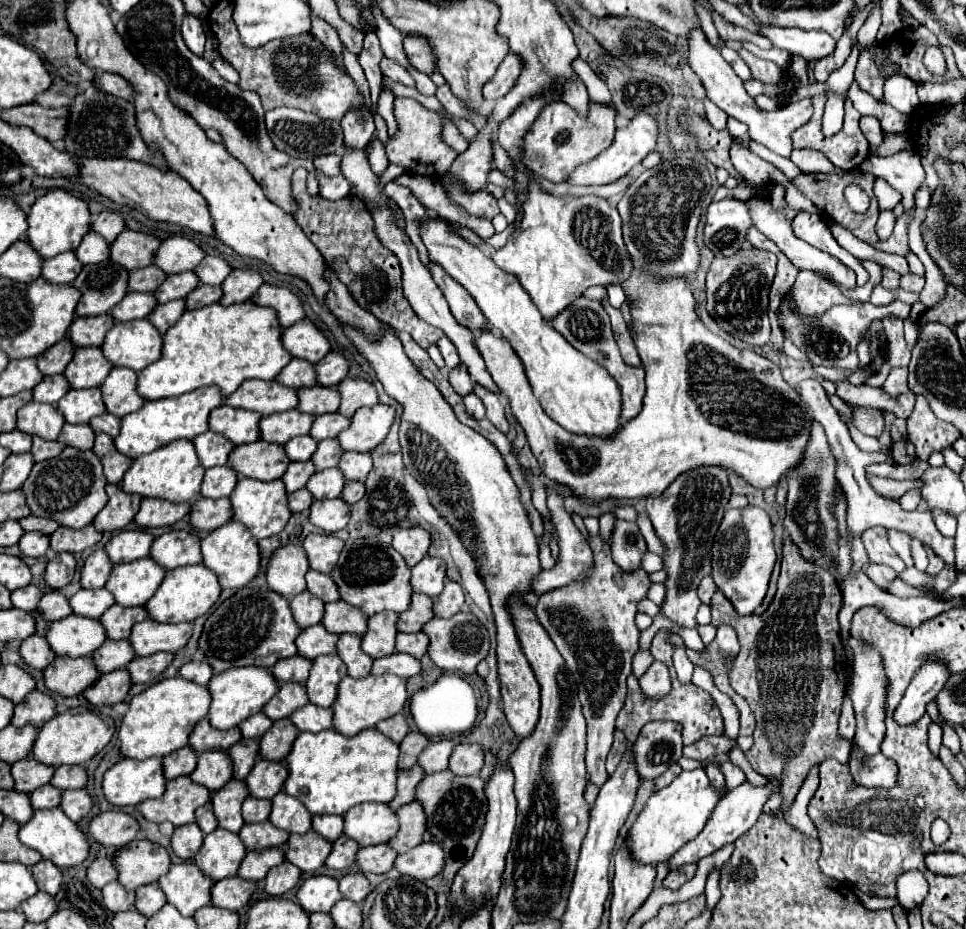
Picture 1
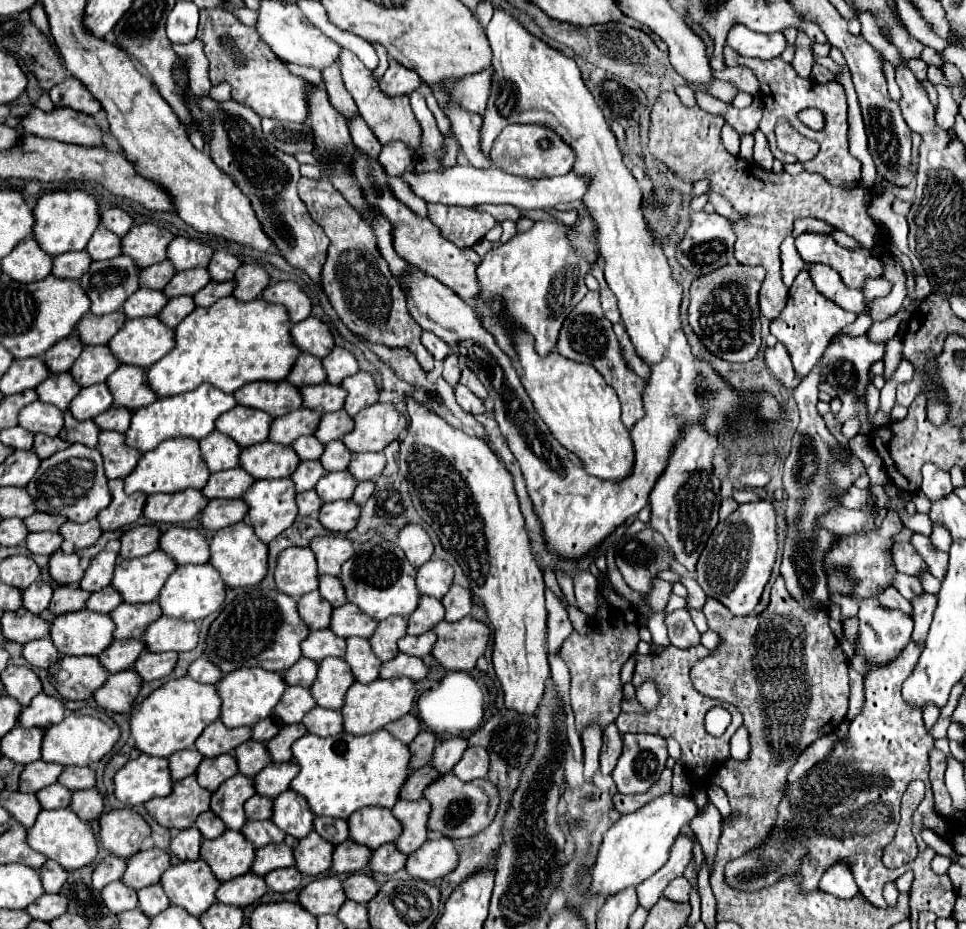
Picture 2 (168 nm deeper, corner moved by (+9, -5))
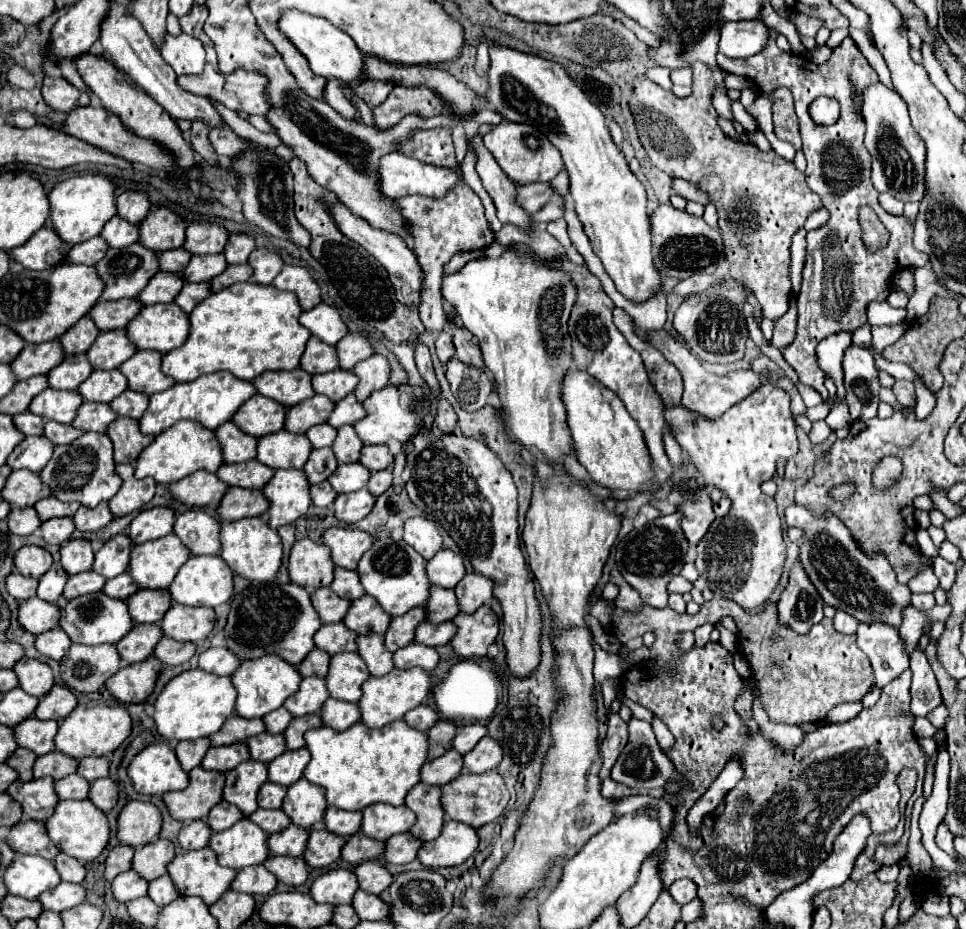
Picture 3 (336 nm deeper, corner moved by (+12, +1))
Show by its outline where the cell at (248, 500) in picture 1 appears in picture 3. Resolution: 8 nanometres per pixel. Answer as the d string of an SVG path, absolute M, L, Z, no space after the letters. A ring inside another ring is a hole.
M276 470L260 488L268 500L268 526L278 530L300 518L310 506L310 484L302 470Z

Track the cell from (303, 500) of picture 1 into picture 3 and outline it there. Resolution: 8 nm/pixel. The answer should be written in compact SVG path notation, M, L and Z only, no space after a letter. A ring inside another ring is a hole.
M328 482L324 484L314 484L310 486L310 496L312 496L312 504L314 506L330 506L336 498L336 492L332 490L332 486Z

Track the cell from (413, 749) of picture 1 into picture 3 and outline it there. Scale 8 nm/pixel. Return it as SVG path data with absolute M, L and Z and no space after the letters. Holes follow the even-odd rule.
M438 720L438 724L434 724L426 734L428 734L428 758L432 760L450 750L450 740L456 734L456 724L448 720Z

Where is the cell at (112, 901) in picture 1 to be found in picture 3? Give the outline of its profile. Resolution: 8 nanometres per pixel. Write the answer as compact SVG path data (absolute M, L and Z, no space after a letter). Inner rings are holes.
M134 870L122 872L112 880L112 894L118 902L132 902L148 892L148 882L140 876L136 876Z

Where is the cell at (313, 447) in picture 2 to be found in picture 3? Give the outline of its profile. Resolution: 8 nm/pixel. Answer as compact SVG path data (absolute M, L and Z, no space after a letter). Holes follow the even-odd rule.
M318 424L318 426L312 426L308 432L306 432L312 448L326 448L326 446L332 446L334 444L334 438L336 438L336 430L328 424Z

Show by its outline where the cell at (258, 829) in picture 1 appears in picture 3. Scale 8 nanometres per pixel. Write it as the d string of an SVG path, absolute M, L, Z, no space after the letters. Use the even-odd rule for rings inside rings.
M258 808L254 814L250 814L250 820L254 824L258 824L268 834L280 832L280 830L288 828L288 824L290 824L290 818L282 810L262 810L262 808Z

